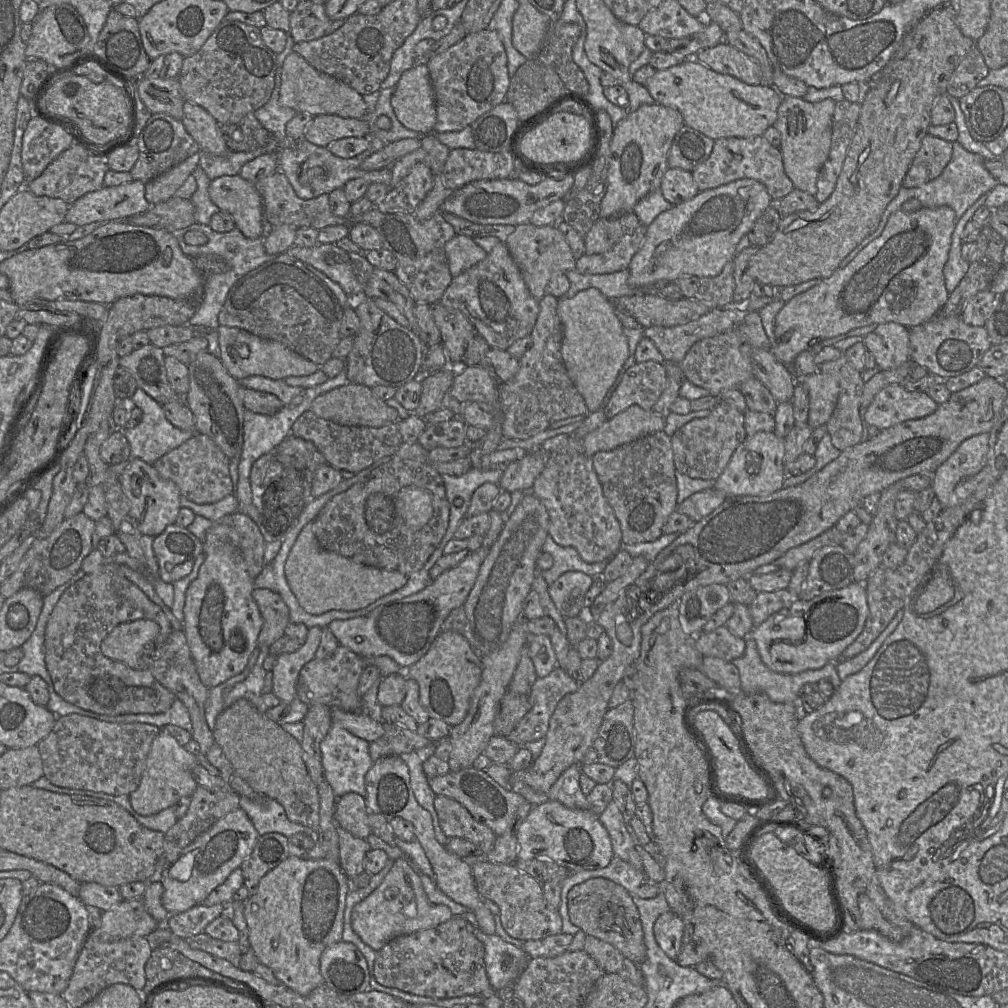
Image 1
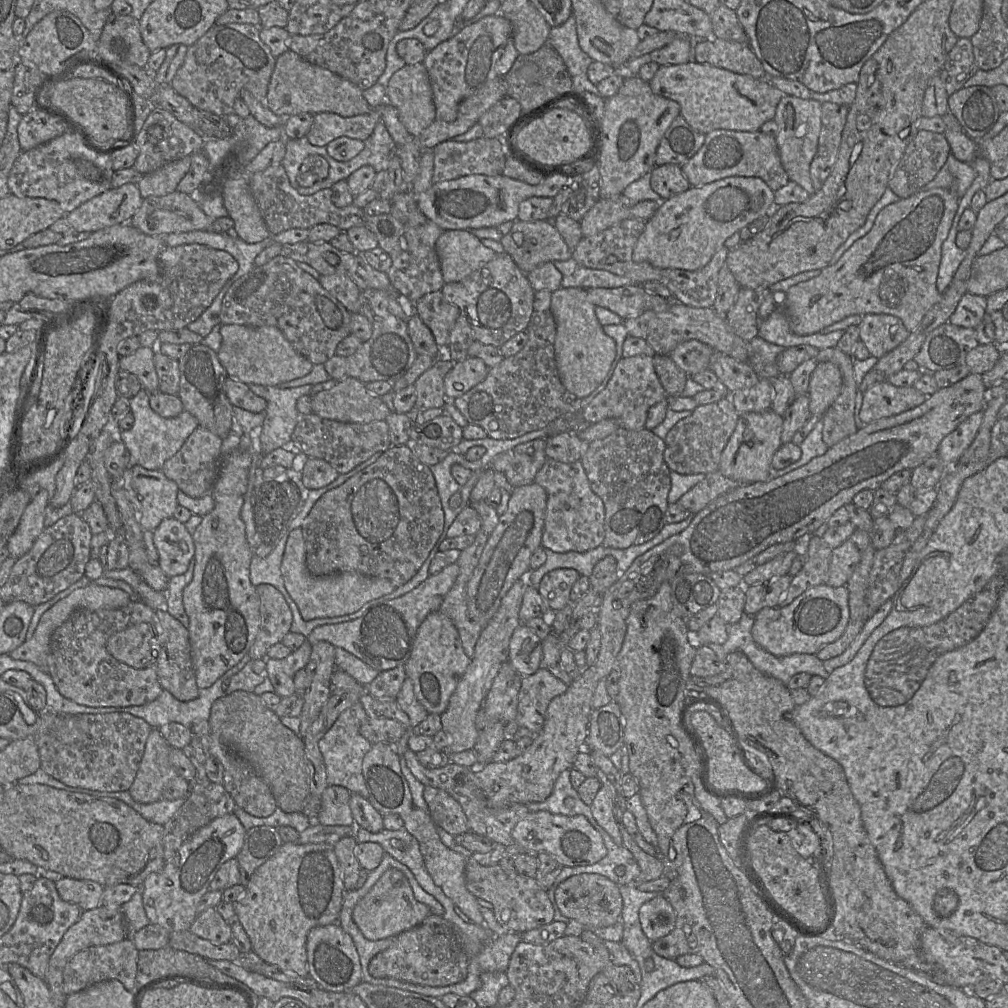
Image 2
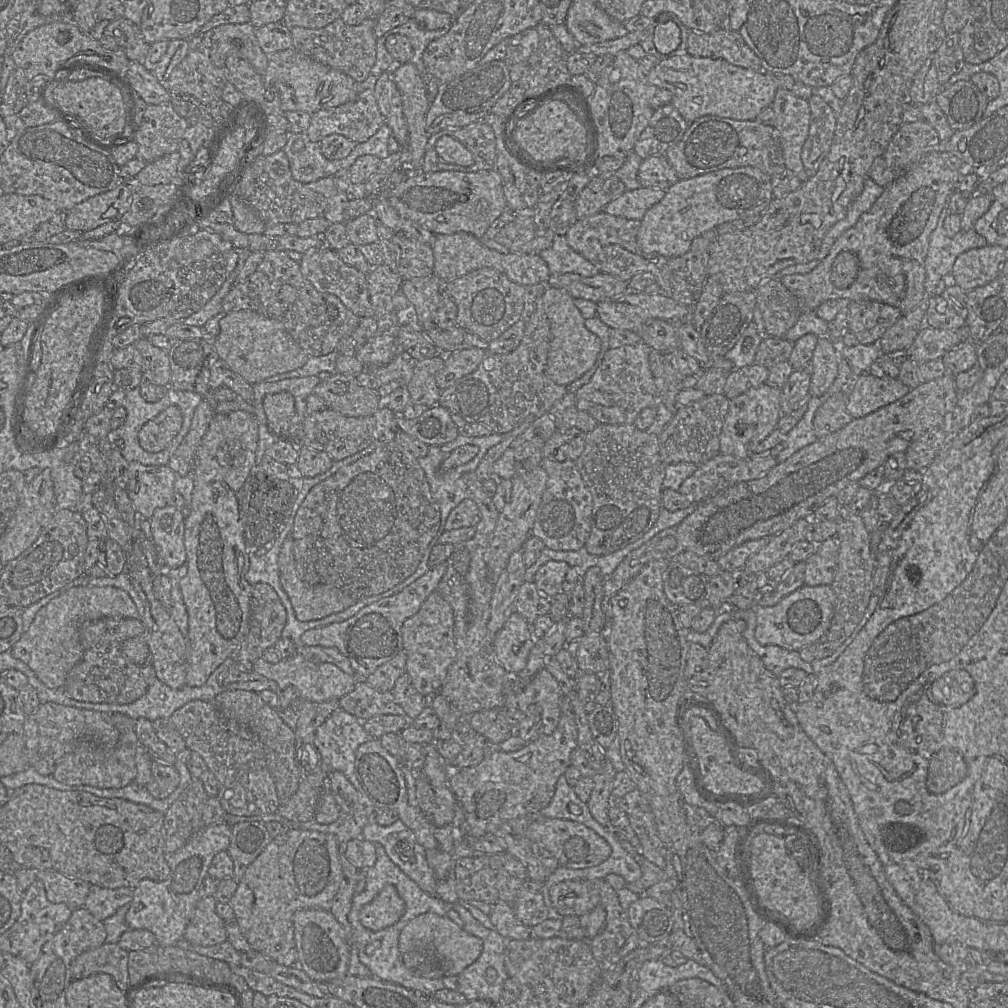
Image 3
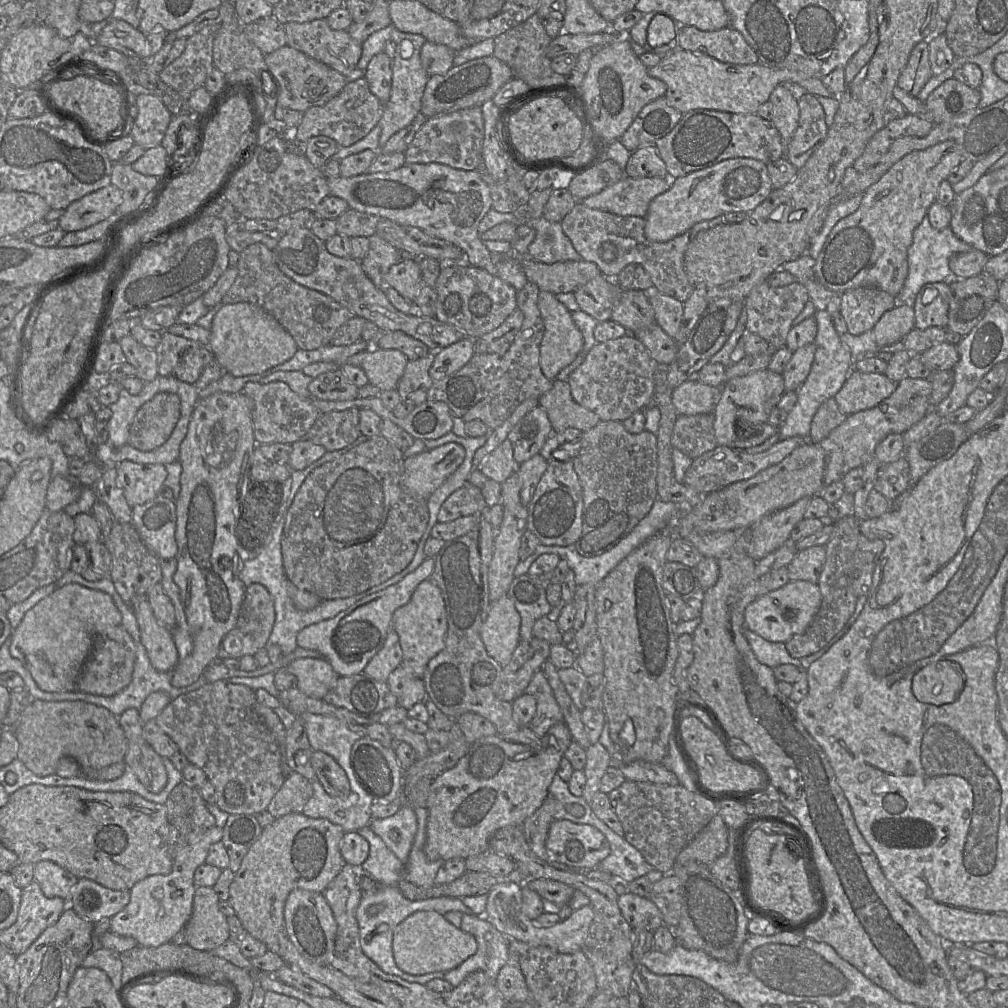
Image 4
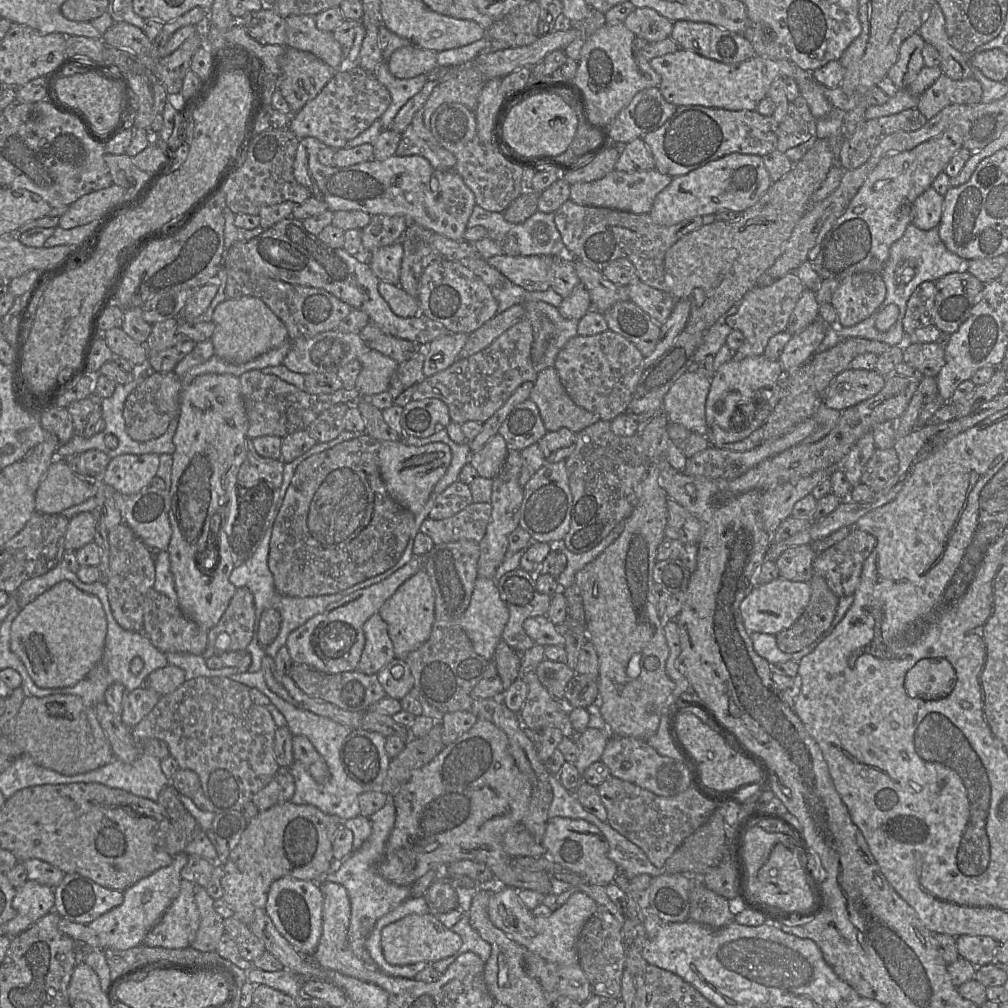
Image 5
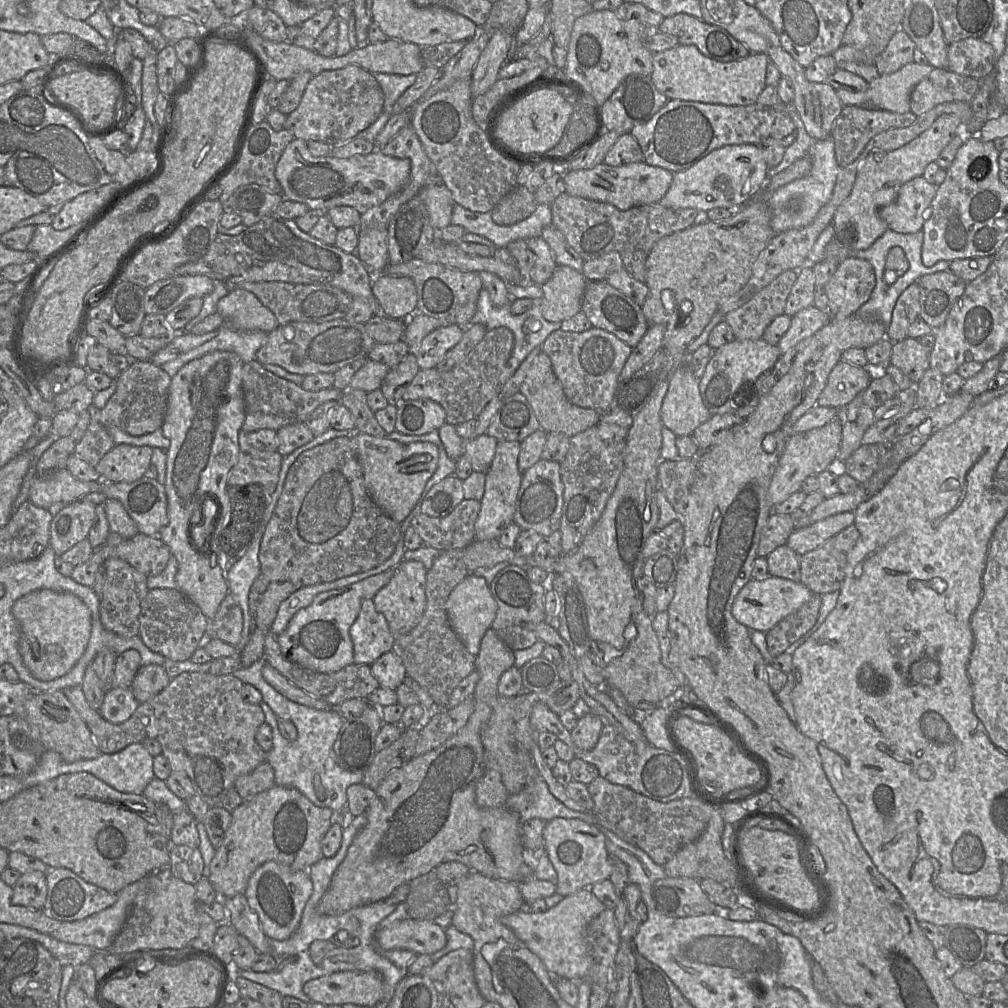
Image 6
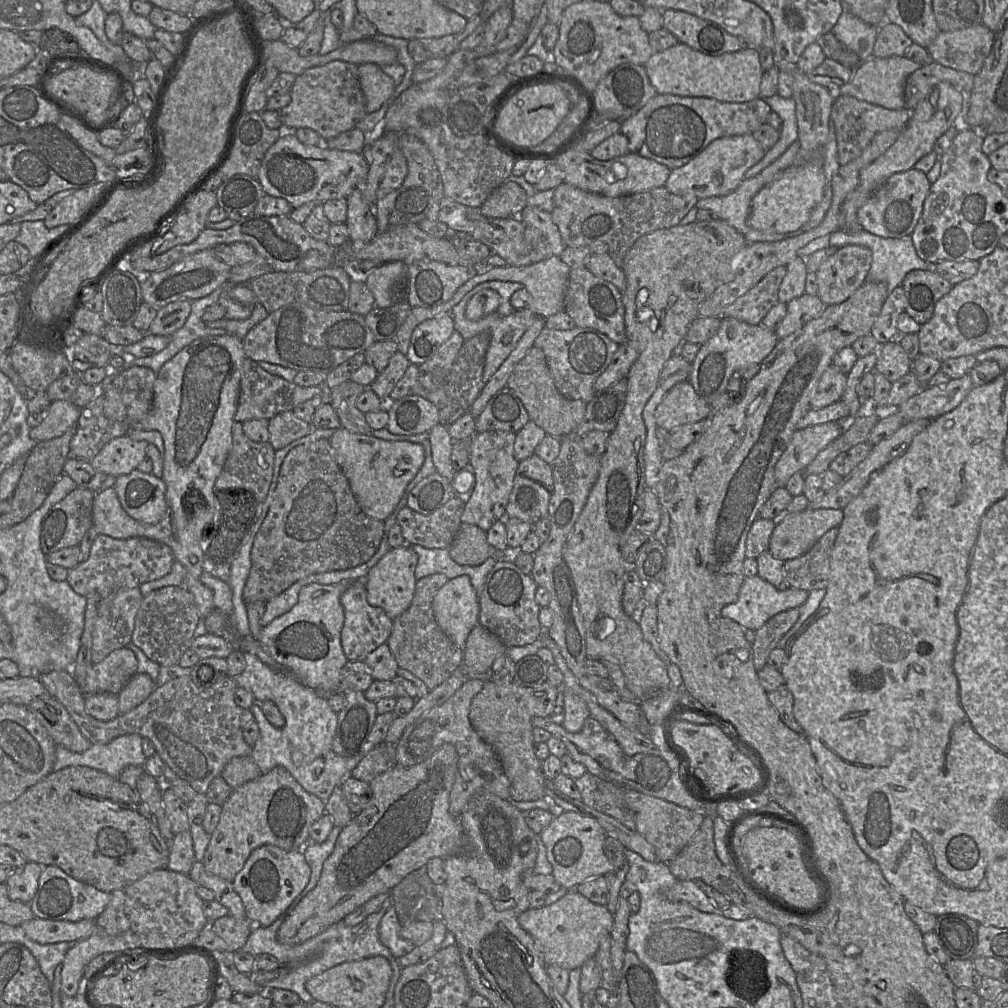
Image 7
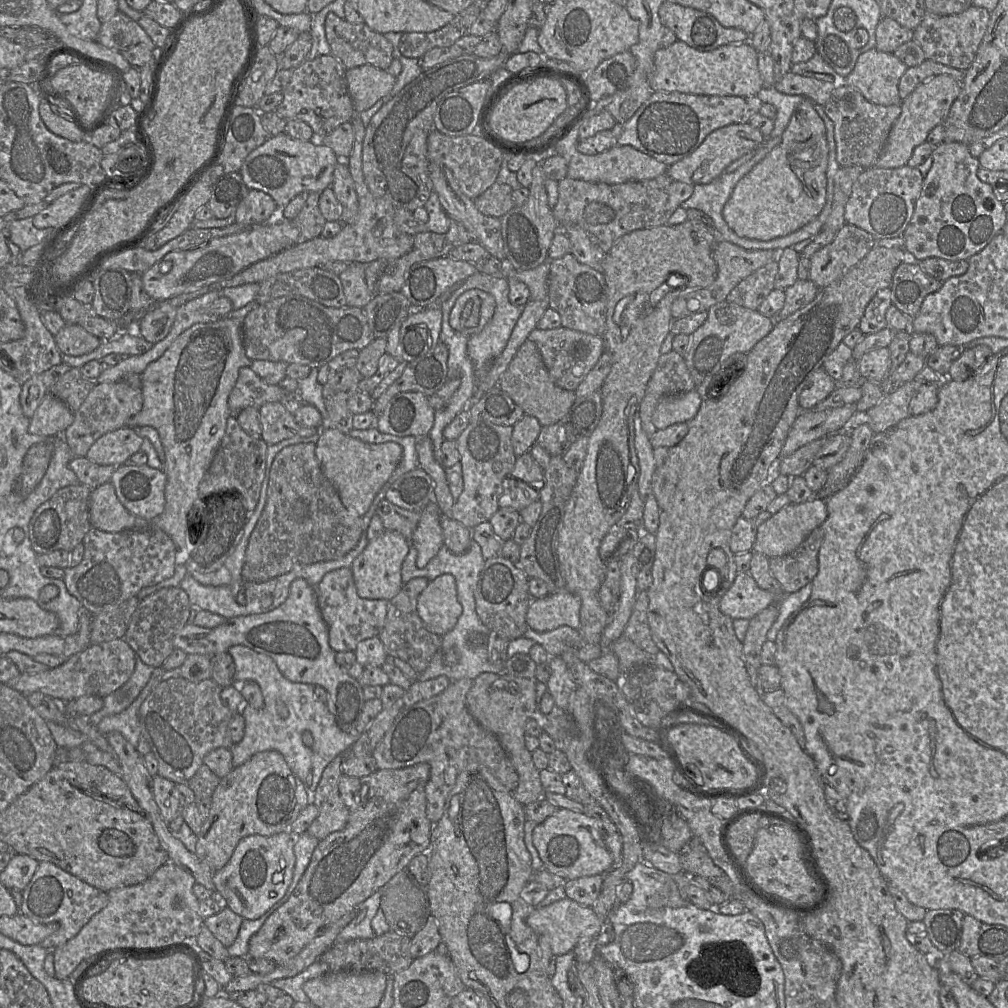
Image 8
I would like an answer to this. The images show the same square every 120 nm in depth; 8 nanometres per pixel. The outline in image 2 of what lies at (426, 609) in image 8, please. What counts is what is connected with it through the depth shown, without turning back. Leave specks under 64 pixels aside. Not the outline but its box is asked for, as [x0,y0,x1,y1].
[508,623,542,677]

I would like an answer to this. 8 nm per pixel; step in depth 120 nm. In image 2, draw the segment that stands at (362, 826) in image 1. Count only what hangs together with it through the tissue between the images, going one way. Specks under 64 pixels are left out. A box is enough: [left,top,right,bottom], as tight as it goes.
[317,786,355,826]

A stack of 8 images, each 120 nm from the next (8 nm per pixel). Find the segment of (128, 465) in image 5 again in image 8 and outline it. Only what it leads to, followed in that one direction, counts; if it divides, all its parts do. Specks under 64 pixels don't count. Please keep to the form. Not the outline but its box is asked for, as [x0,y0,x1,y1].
[86,426,143,465]

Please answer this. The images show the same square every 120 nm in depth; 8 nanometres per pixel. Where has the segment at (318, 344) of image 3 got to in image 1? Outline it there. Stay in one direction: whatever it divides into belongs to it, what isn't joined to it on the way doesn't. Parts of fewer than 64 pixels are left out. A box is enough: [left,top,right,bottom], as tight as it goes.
[219,253,344,366]

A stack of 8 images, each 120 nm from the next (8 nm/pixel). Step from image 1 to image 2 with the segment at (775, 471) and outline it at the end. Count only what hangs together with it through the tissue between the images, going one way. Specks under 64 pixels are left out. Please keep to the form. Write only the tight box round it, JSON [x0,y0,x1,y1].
[719,409,783,484]

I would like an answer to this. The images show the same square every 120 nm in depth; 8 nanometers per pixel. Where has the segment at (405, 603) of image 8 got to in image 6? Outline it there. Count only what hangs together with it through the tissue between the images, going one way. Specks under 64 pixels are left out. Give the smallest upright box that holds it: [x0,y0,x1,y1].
[392,549,476,707]

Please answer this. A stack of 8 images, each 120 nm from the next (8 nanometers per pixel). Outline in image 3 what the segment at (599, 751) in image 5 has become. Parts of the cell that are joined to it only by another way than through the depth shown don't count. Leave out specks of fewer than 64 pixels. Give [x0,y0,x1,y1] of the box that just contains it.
[586,758,616,829]

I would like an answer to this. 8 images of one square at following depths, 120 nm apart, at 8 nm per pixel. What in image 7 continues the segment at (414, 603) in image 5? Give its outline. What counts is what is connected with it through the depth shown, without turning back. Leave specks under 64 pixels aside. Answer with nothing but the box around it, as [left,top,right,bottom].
[364,545,418,620]

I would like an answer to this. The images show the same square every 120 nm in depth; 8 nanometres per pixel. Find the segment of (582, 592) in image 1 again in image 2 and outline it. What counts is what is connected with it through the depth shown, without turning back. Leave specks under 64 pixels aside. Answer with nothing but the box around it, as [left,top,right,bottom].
[538,569,580,612]

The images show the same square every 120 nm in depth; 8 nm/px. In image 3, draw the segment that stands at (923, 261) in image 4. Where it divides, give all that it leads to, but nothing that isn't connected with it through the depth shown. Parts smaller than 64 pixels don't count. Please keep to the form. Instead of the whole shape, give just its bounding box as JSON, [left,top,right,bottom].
[925,208,988,296]

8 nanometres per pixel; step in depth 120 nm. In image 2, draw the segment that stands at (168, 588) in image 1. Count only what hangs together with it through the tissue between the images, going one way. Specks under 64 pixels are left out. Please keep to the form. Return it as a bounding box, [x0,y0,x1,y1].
[103,567,167,611]

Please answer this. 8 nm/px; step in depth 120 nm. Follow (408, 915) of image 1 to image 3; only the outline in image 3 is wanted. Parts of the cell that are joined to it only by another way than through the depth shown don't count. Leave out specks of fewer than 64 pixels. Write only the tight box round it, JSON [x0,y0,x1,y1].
[359,885,405,931]

